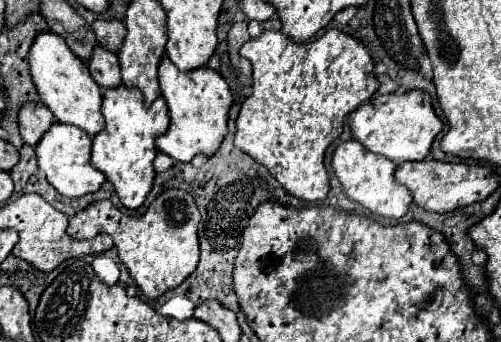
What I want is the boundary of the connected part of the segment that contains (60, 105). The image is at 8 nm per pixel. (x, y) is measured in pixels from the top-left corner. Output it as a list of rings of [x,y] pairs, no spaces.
[[[54,32],[36,34],[28,52],[28,64],[30,64],[32,82],[38,90],[40,100],[52,110],[58,122],[80,126],[90,136],[98,134],[104,128],[104,118],[100,114],[102,90],[88,74],[86,62],[76,58],[76,54],[72,54],[68,44],[58,34]]]

